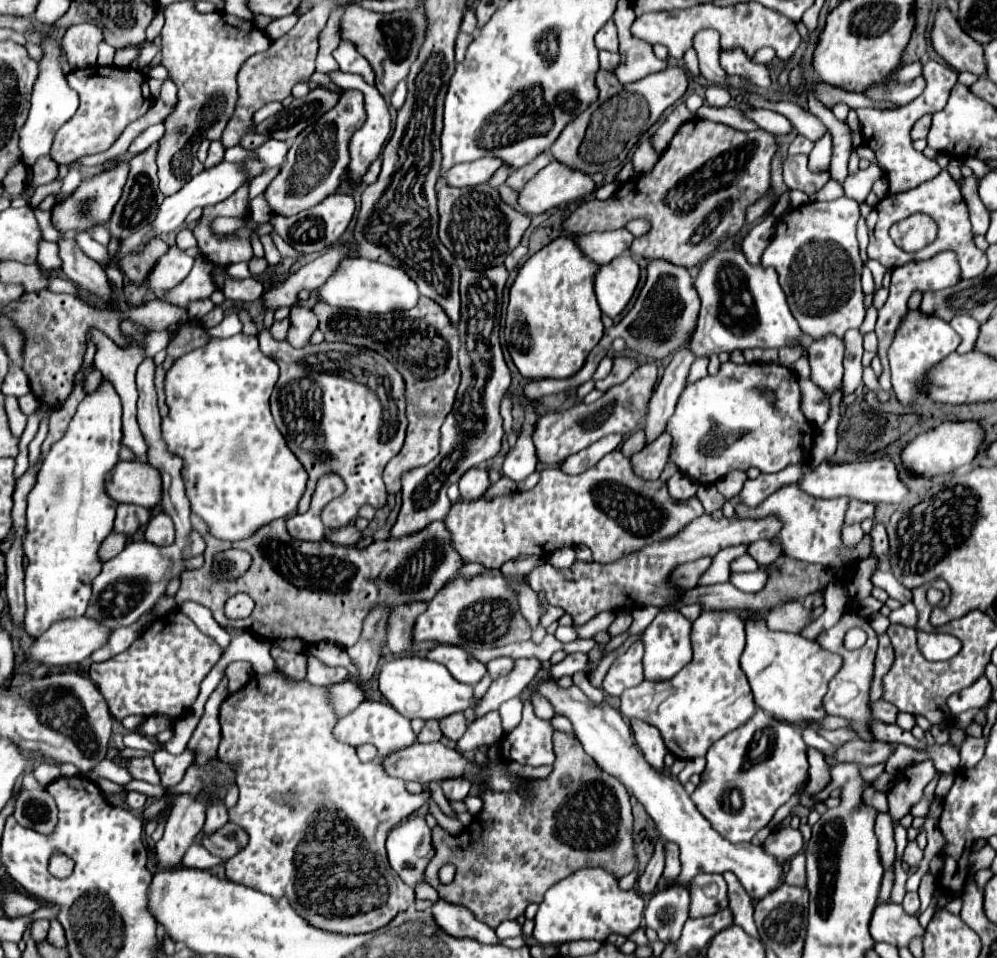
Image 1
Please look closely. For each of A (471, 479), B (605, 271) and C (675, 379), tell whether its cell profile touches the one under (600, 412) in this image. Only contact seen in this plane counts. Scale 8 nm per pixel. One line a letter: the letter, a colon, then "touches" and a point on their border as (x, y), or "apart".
A: apart
B: apart
C: touches (647, 407)

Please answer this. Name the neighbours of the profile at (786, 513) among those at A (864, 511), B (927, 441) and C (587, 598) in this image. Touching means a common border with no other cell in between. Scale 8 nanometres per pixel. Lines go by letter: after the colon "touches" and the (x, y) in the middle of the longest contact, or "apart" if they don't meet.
A: touches (845, 512)
B: apart
C: touches (764, 516)

